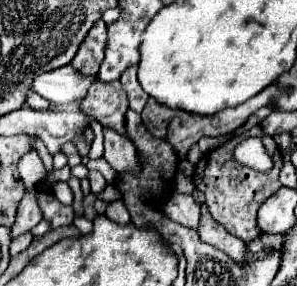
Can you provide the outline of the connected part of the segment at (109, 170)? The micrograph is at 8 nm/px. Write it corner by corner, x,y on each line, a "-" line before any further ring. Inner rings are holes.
97,159
97,161
89,161
87,163
87,169
95,169
95,171
99,171
103,177
105,177
105,181
107,183
113,183
115,181
115,177
117,177
117,171
105,161
105,159

